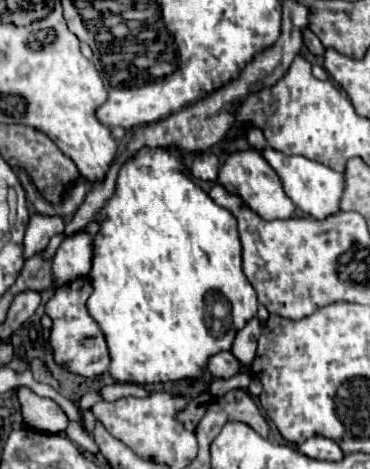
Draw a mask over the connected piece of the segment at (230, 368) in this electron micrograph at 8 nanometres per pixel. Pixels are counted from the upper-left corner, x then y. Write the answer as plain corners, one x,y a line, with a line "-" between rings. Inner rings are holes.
220,352
220,354
212,356
208,362
208,370
216,378
232,378
234,374
240,372
240,368
242,368
242,364
240,364
240,360
236,360
236,356
232,356
232,352

